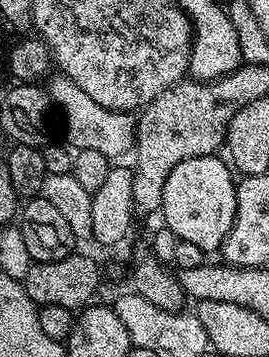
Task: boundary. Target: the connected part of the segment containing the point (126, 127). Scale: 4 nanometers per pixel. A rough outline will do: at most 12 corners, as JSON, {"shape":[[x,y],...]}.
{"shape":[[63,74],[47,81],[67,143],[131,153],[137,117],[98,106]]}

